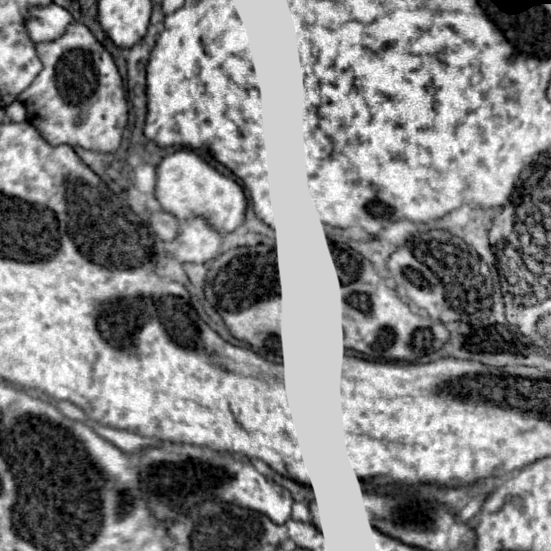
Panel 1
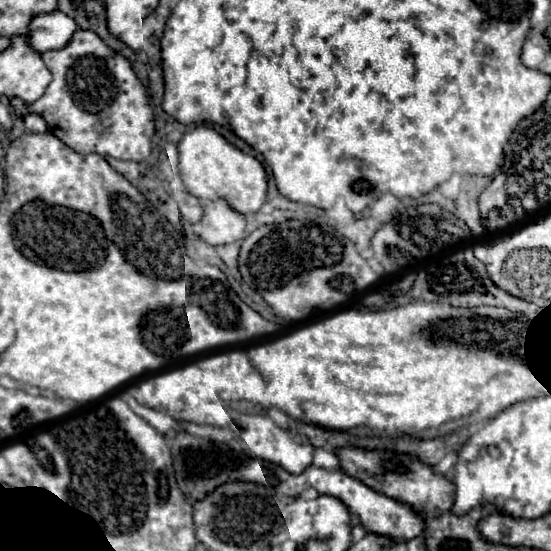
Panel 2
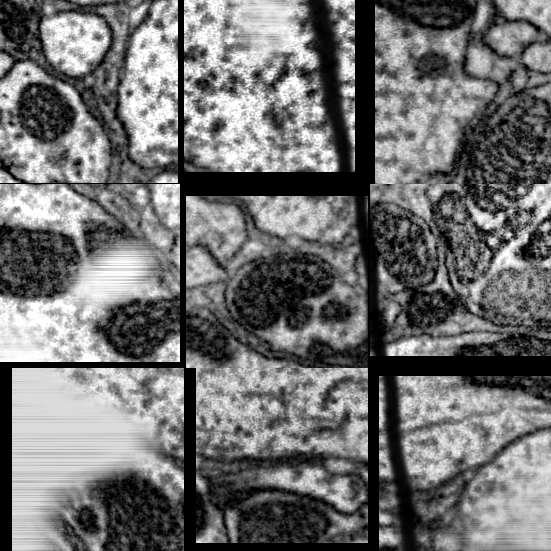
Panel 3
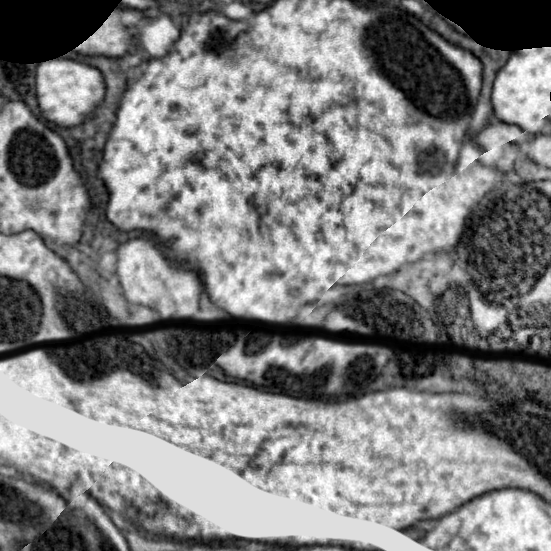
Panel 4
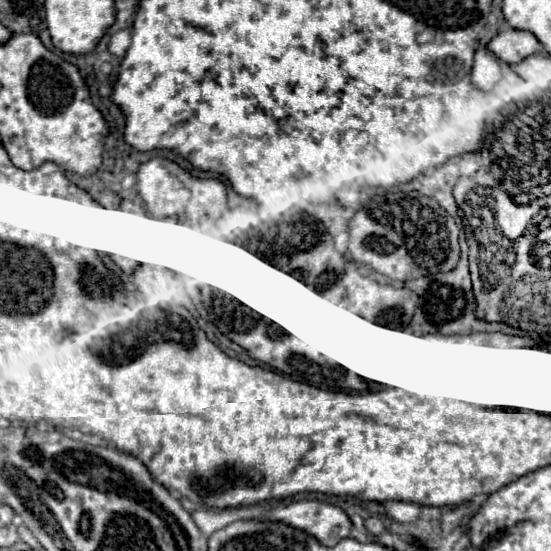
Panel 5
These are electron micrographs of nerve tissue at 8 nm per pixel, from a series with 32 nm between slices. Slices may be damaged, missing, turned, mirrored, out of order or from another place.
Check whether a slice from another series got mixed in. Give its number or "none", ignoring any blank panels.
none

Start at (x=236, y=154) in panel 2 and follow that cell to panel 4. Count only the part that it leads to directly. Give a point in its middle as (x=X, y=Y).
(x=144, y=278)

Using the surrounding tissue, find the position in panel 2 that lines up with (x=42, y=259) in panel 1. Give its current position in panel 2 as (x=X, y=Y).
(x=89, y=269)

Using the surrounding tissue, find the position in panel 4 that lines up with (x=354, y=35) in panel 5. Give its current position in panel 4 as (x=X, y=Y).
(x=343, y=109)

